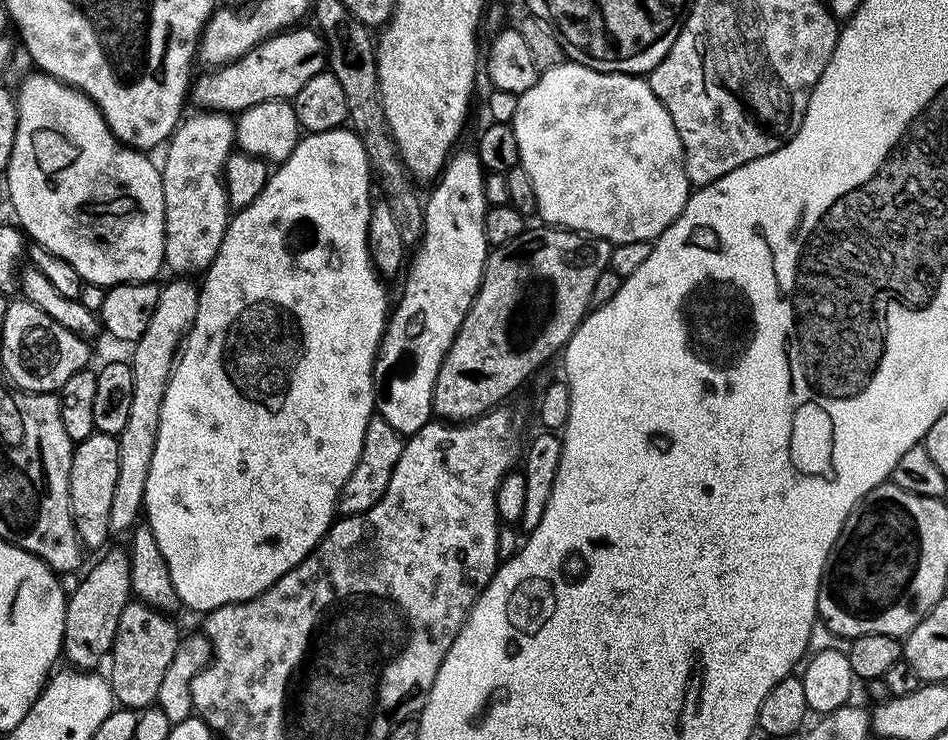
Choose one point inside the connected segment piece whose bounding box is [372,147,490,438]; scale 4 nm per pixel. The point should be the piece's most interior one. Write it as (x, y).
(445, 275)

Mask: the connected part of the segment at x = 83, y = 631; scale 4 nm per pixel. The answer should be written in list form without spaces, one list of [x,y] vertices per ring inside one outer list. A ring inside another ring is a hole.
[[[127,547],[110,548],[88,573],[85,571],[81,575],[78,590],[69,592],[66,596],[62,656],[76,670],[96,670],[101,667],[99,664],[103,660],[105,663],[112,650],[114,634],[118,630],[118,618],[122,618],[122,610],[133,599]]]

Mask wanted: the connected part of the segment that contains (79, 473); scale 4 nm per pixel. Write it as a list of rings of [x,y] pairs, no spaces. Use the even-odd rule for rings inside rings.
[[[95,431],[90,438],[79,441],[72,453],[72,465],[70,466],[70,502],[76,532],[85,549],[100,547],[103,549],[104,539],[109,539],[108,515],[110,514],[110,501],[114,499],[116,482],[118,482],[117,437]]]

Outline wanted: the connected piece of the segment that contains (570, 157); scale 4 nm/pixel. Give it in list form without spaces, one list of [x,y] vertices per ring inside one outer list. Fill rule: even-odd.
[[[565,62],[540,72],[534,86],[530,86],[530,90],[523,92],[519,98],[518,114],[514,114],[511,125],[515,136],[518,137],[520,164],[526,170],[526,174],[530,174],[530,182],[534,182],[536,210],[539,219],[544,219],[541,221],[545,225],[567,228],[570,232],[579,232],[589,238],[608,240],[615,246],[622,242],[655,241],[657,236],[662,235],[680,217],[690,195],[690,185],[684,169],[682,142],[678,138],[678,130],[674,130],[670,114],[666,114],[666,106],[658,102],[647,79],[627,76],[621,72],[599,72],[581,64]]]

